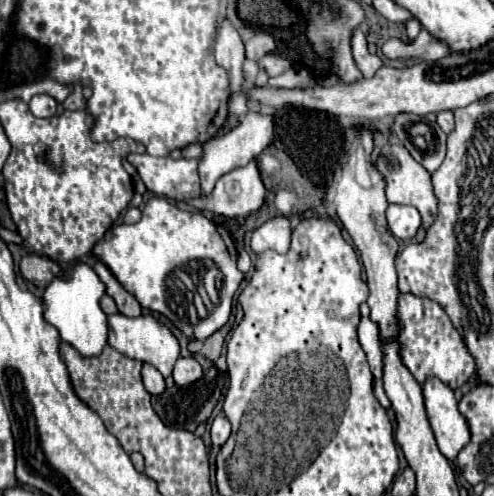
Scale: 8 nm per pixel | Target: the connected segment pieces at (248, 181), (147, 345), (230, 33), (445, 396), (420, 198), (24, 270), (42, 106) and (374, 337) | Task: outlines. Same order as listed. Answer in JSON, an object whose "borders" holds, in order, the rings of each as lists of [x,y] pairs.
{"borders":[[[[251,160],[247,166],[235,168],[221,176],[209,198],[189,198],[183,200],[183,204],[199,210],[211,210],[213,214],[247,218],[251,212],[261,208],[263,198],[265,186],[257,168],[257,160]]],[[[113,314],[109,316],[111,320],[111,336],[109,336],[109,346],[113,346],[119,354],[133,358],[133,360],[141,360],[147,362],[151,366],[155,366],[165,378],[173,372],[175,360],[179,358],[179,342],[175,338],[175,334],[161,324],[153,314],[141,314],[137,318],[127,318],[123,314]]],[[[223,18],[217,44],[215,44],[215,60],[219,66],[227,68],[231,80],[231,92],[241,92],[243,82],[243,40],[229,18]]],[[[429,378],[423,384],[423,398],[437,448],[453,462],[459,448],[463,448],[471,436],[471,432],[467,432],[467,420],[463,420],[463,414],[457,410],[455,394],[439,378]]],[[[389,144],[381,150],[377,162],[375,162],[377,170],[381,172],[381,176],[385,178],[385,194],[387,200],[393,204],[403,204],[403,206],[415,206],[419,210],[419,214],[423,216],[423,230],[427,230],[435,216],[437,216],[437,200],[433,194],[433,186],[431,186],[431,174],[413,160],[413,156],[409,154],[409,150],[403,144]]],[[[27,254],[21,258],[19,270],[27,282],[31,282],[39,290],[43,290],[47,286],[47,280],[51,280],[51,276],[55,276],[55,272],[61,272],[61,266],[47,256]]],[[[39,94],[39,96],[33,96],[33,98],[31,98],[29,110],[31,110],[37,118],[51,118],[51,116],[55,116],[55,112],[57,112],[57,102],[55,102],[55,98],[51,98],[51,96],[47,96],[47,94]]],[[[363,316],[357,332],[359,332],[359,344],[363,352],[367,354],[373,376],[381,378],[383,376],[383,354],[381,354],[381,340],[379,340],[377,324],[371,322],[367,316]]]]}

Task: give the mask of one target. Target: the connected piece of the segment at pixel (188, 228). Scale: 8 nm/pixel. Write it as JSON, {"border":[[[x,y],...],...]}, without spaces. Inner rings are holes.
{"border":[[[153,196],[143,208],[143,218],[137,224],[113,226],[113,232],[103,236],[95,244],[93,254],[109,266],[115,278],[139,300],[143,308],[167,316],[183,334],[205,340],[219,328],[223,328],[231,316],[233,294],[243,282],[243,272],[237,270],[237,248],[227,228],[207,220],[203,214],[177,208],[173,202],[161,196]]]}

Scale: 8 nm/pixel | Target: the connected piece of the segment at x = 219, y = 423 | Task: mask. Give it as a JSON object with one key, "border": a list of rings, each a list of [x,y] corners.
{"border":[[[223,414],[215,416],[215,420],[213,420],[213,424],[211,424],[211,442],[213,442],[213,446],[215,446],[215,448],[221,448],[221,446],[227,442],[229,434],[231,434],[231,424],[229,424],[229,420],[227,420]]]}

